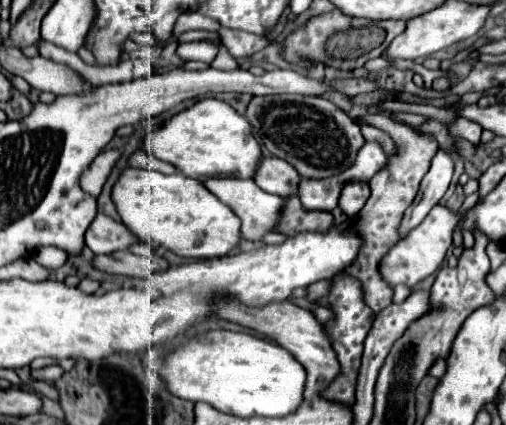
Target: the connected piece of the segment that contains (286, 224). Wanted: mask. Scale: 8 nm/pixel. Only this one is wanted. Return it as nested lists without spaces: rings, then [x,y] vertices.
[[[298,196],[286,198],[284,206],[286,206],[286,214],[282,214],[282,226],[278,226],[278,232],[284,236],[294,236],[294,234],[306,232],[306,230],[324,232],[334,222],[330,212],[304,210]]]

